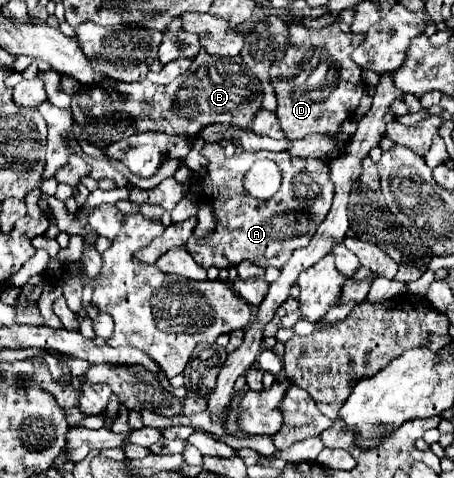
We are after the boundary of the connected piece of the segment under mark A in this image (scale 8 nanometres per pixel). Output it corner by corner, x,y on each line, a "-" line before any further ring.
207,142
203,146
205,158
209,160
209,172
207,176
197,176
197,184
199,184
199,194
213,206
213,216
217,218
217,226
213,232
205,234
203,238
197,238
195,234
183,244
187,248
187,252
193,256
193,260
203,266
203,268
229,268
229,266
237,266
243,260
251,260
261,268
281,268
293,254
295,248
303,248
309,244
309,240
315,236
315,230
319,228
319,224
323,222
323,218
327,216
327,212
331,210
331,202
333,202
333,182
329,178
329,170
327,164
323,162
323,182
319,186
319,170
317,166
313,168
305,168
305,172
299,170
299,174
295,172
295,176
283,176
283,186
281,190
271,198
271,200
255,200
249,194
245,194
245,190
241,190
241,182
239,182
239,174
235,172
233,164
229,164
225,160
225,148
219,142

